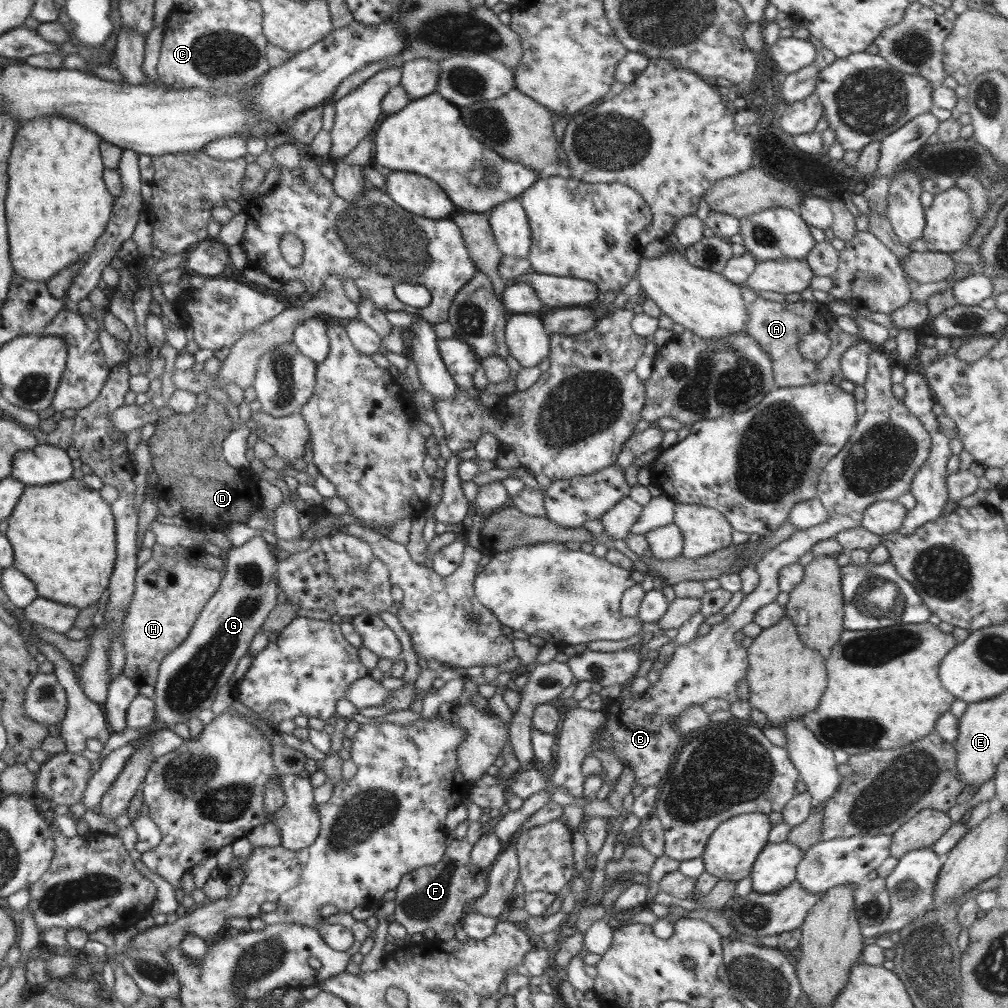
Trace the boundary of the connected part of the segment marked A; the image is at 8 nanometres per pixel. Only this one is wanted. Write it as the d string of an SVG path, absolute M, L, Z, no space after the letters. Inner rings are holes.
M758 296L751 304L747 304L747 312L745 331L768 353L778 387L799 387L816 383L834 383L839 386L843 382L845 376L841 369L840 357L847 348L858 344L862 338L859 334L850 335L841 330L826 305L805 299L781 303ZM812 332L822 332L831 340L830 352L820 362L806 360L797 347L800 336Z

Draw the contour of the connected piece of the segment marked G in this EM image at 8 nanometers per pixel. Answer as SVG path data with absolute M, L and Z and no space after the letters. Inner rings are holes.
M254 537L249 542L246 542L242 546L232 547L228 553L224 554L225 557L225 571L223 572L222 581L218 591L210 597L210 600L204 605L204 608L200 611L199 617L190 629L188 636L180 647L176 648L173 652L170 652L163 660L159 666L159 673L157 676L157 681L155 682L153 701L155 702L155 720L160 720L165 724L165 726L170 727L171 725L178 724L178 722L186 723L190 718L198 716L202 710L210 709L212 703L214 702L216 695L218 694L218 689L222 686L232 684L232 676L236 665L238 665L239 660L246 655L248 652L254 635L261 630L261 626L270 614L270 611L278 605L278 595L280 594L280 586L278 581L276 581L276 568L278 568L278 557L273 550L270 550L269 544L265 542L263 537Z

